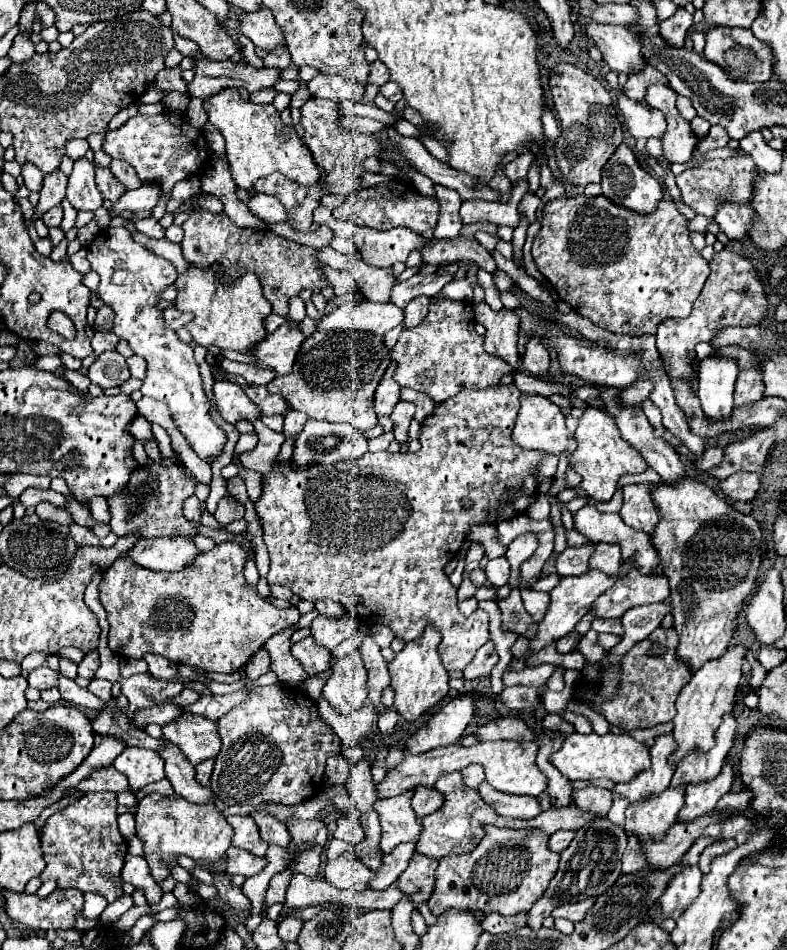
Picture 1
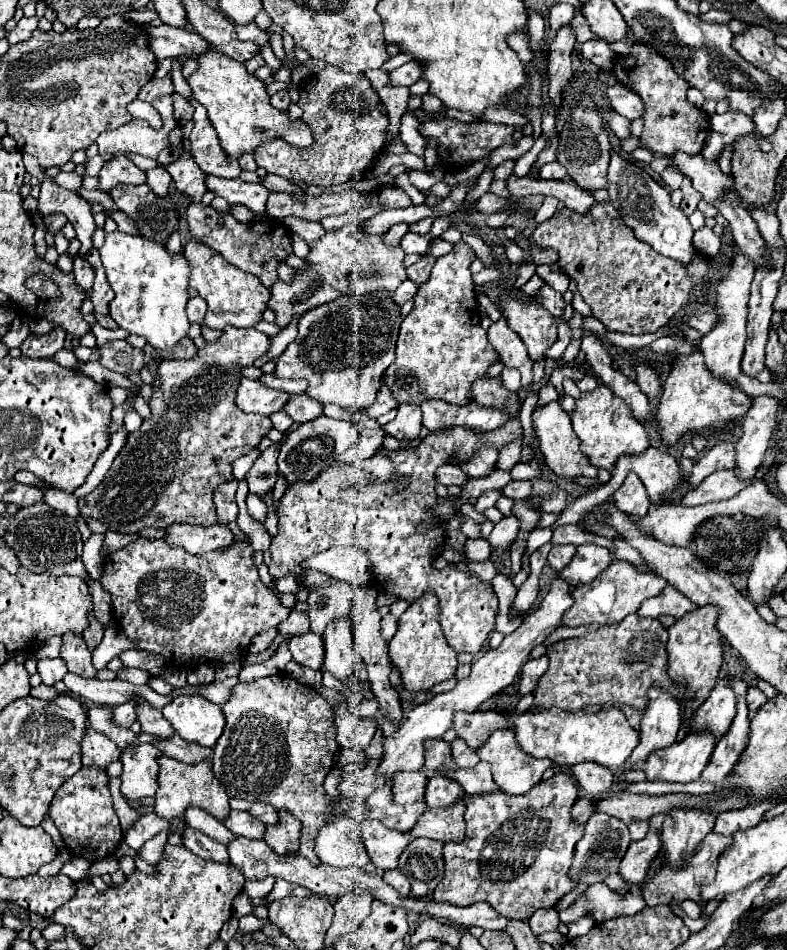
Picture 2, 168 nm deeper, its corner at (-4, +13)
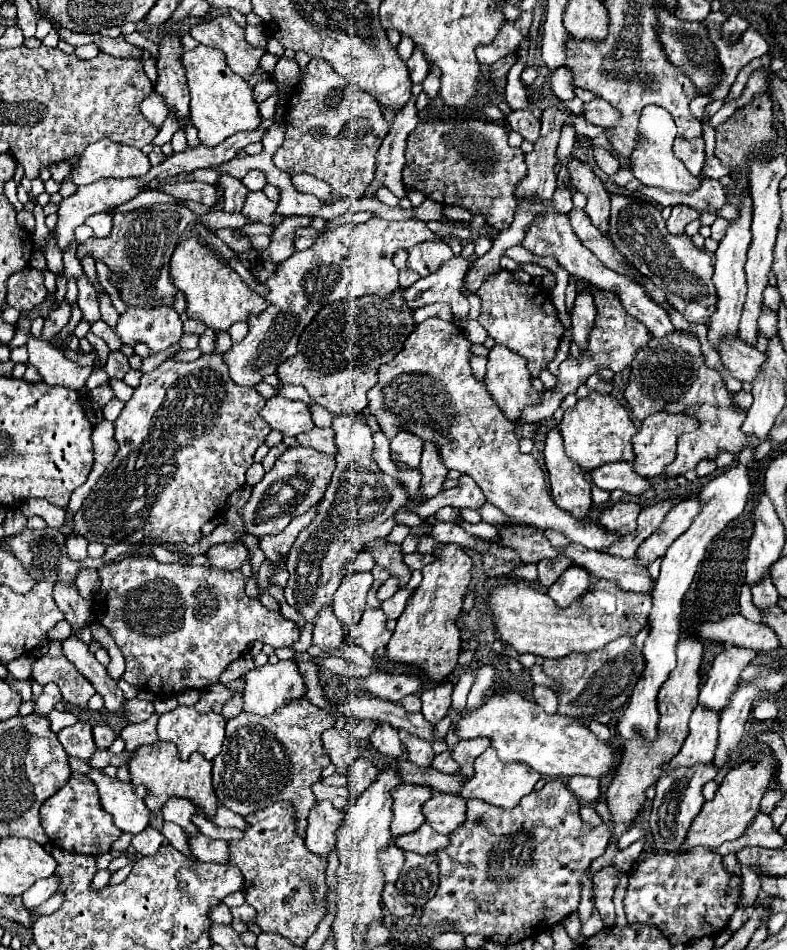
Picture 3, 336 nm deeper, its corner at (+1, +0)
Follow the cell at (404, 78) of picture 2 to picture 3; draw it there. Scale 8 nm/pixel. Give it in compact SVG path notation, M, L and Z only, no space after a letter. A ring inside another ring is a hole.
M415 46L411 58L407 60L407 66L409 66L409 76L411 76L411 82L413 84L421 84L425 80L425 76L429 74L429 62L421 50L421 46Z

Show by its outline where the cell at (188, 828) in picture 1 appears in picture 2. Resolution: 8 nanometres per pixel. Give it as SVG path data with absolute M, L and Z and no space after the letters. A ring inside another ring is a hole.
M162 755L158 759L160 763L160 773L158 773L158 791L154 795L156 803L154 803L154 813L162 819L184 819L184 811L188 807L198 807L208 811L214 819L224 821L230 815L230 805L228 805L228 795L222 789L220 781L214 777L212 773L212 765L210 761L202 761L198 765L188 765L176 759L170 759L166 755Z

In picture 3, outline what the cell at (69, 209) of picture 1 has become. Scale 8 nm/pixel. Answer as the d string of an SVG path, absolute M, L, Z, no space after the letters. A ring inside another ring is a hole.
M75 242L73 250L69 250L69 254L65 254L65 256L63 256L63 262L65 262L65 276L67 276L69 280L77 280L77 278L81 278L81 276L83 276L83 268L81 268L81 264L79 264L77 256L75 256L77 246L79 246L79 244Z

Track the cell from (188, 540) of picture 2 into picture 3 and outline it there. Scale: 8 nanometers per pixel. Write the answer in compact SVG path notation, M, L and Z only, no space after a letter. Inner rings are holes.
M239 540L211 546L207 556L209 556L211 566L221 568L221 570L239 570L241 564L251 558L247 546L243 542L239 542Z

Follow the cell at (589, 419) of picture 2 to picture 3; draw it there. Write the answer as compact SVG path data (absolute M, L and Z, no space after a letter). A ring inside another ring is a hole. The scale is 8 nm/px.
M589 392L589 396L581 398L573 408L565 410L563 420L559 424L561 436L565 440L567 456L577 462L583 470L593 470L597 466L609 462L633 462L631 436L637 432L629 412L621 406L613 396L601 392Z

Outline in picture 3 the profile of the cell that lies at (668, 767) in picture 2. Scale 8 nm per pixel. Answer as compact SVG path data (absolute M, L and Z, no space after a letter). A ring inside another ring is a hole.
M697 706L689 720L689 736L681 752L663 768L673 770L677 766L695 766L699 762L711 762L719 742L719 712L707 706Z

